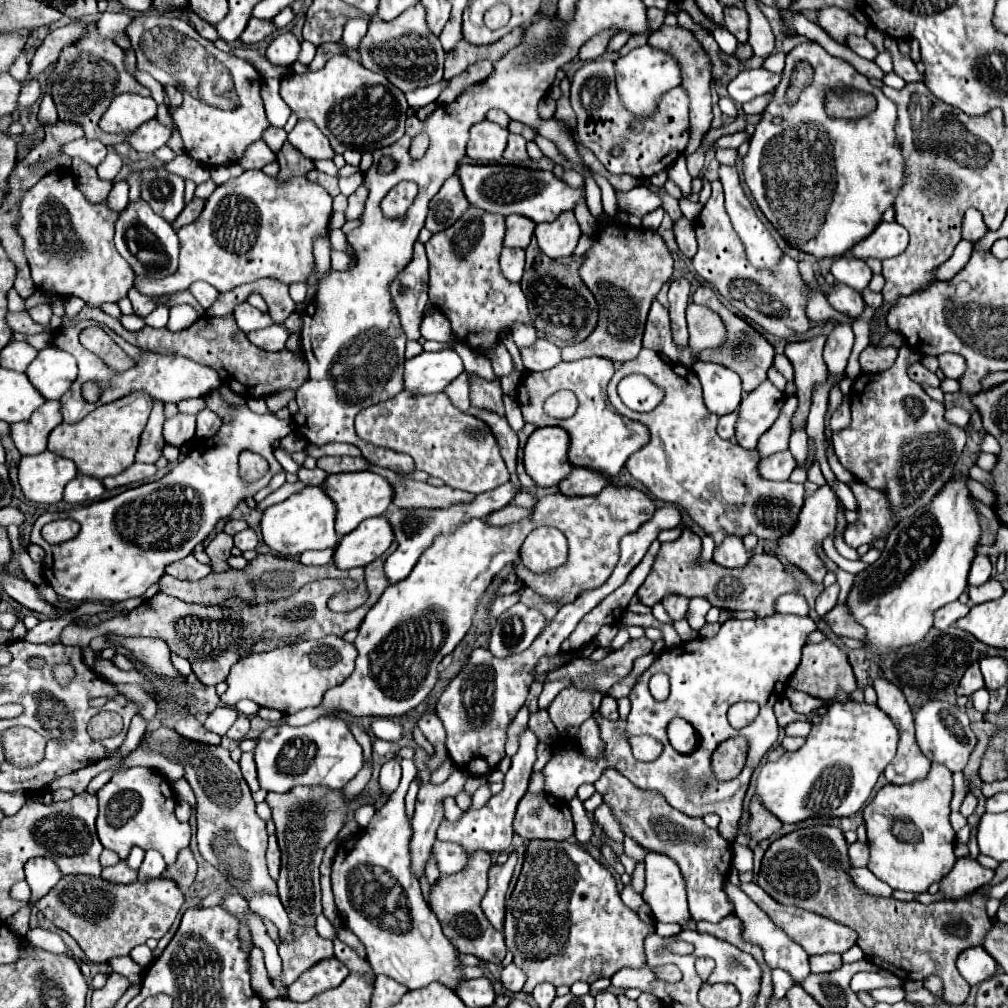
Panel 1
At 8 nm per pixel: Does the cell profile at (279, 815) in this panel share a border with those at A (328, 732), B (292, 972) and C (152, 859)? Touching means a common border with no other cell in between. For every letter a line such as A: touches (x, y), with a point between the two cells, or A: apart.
A: touches (306, 785)
B: touches (301, 926)
C: apart

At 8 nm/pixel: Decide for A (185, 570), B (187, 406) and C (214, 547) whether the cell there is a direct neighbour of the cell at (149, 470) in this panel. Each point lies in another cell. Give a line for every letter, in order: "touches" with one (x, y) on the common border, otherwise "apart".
A: apart
B: apart
C: apart

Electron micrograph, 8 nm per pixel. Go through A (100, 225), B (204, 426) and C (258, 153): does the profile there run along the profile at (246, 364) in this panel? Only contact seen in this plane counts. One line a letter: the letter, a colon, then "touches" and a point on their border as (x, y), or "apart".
A: touches (92, 306)
B: apart
C: apart

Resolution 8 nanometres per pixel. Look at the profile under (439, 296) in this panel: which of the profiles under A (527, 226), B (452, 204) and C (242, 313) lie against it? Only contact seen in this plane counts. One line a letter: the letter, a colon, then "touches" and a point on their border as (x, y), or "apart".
A: touches (505, 231)
B: touches (453, 222)
C: apart

